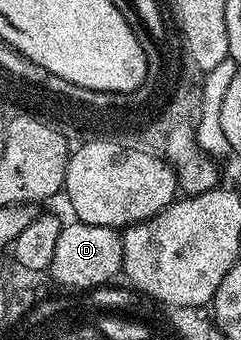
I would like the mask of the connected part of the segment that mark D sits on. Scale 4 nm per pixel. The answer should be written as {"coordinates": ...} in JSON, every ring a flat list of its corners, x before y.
{"coordinates":[[77,219,63,224,60,239,56,239,56,252,52,255,49,276,54,276,70,289,91,291,98,286,109,286,114,276,122,273,122,233,116,229,89,225]]}

